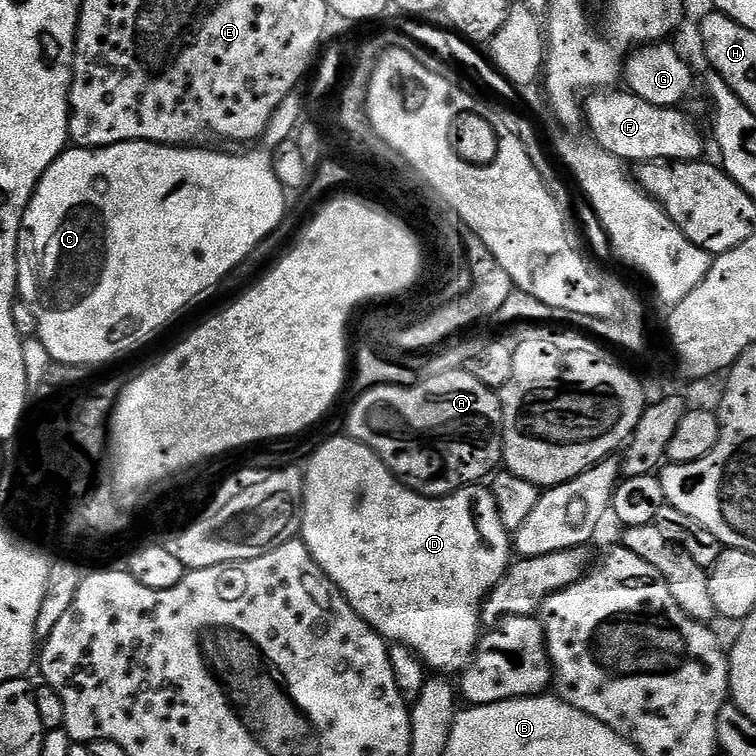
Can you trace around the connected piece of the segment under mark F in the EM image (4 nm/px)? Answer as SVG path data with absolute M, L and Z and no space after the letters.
M597 90L586 104L586 116L592 119L590 135L610 154L633 160L664 160L663 162L696 162L704 152L704 136L694 121L679 107L650 106L627 90Z

